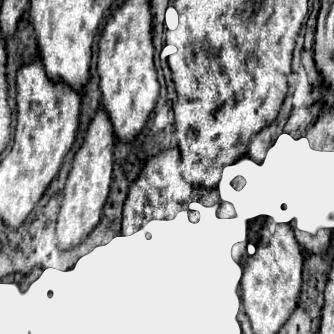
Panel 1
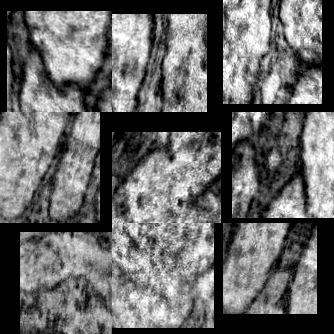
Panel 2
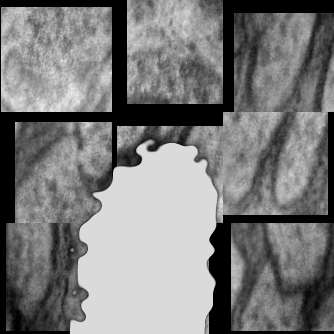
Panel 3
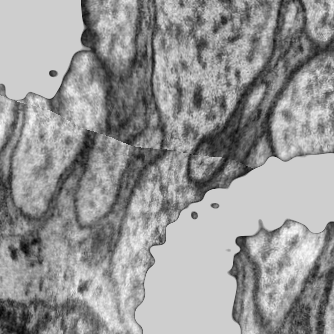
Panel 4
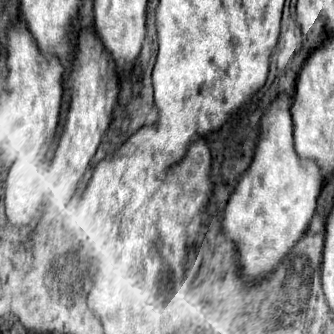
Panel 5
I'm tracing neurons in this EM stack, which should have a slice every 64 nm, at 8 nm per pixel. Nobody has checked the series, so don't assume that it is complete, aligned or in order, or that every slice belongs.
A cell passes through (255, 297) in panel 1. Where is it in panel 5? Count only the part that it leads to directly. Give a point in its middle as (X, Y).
(273, 205)

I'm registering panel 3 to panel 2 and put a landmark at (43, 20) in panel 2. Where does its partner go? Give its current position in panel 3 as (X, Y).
(281, 236)

